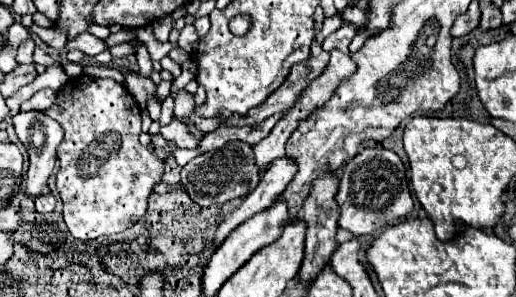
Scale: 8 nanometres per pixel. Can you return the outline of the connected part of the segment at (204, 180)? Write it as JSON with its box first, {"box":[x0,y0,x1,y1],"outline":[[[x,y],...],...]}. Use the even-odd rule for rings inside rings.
{"box":[181,141,259,207],"outline":[[[231,141],[227,147],[199,155],[181,169],[181,185],[199,207],[219,205],[237,197],[245,197],[257,187],[257,183],[259,169],[255,167],[253,147],[243,141]]]}

